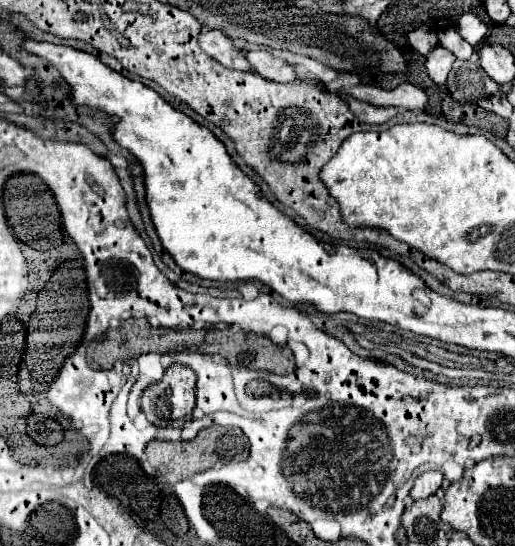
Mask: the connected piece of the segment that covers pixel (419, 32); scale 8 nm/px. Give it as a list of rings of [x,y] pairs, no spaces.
[[[417,27],[411,33],[407,33],[407,43],[413,51],[427,55],[437,45],[437,35],[429,27]]]

